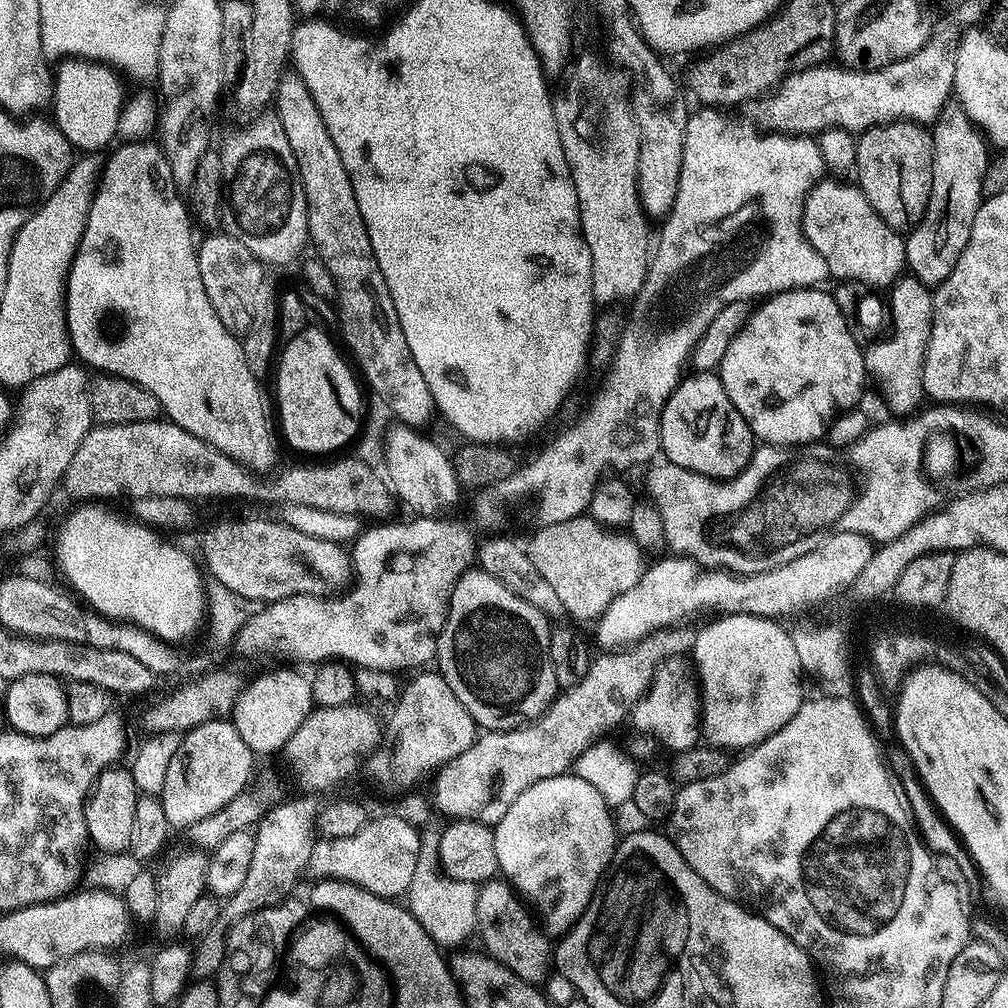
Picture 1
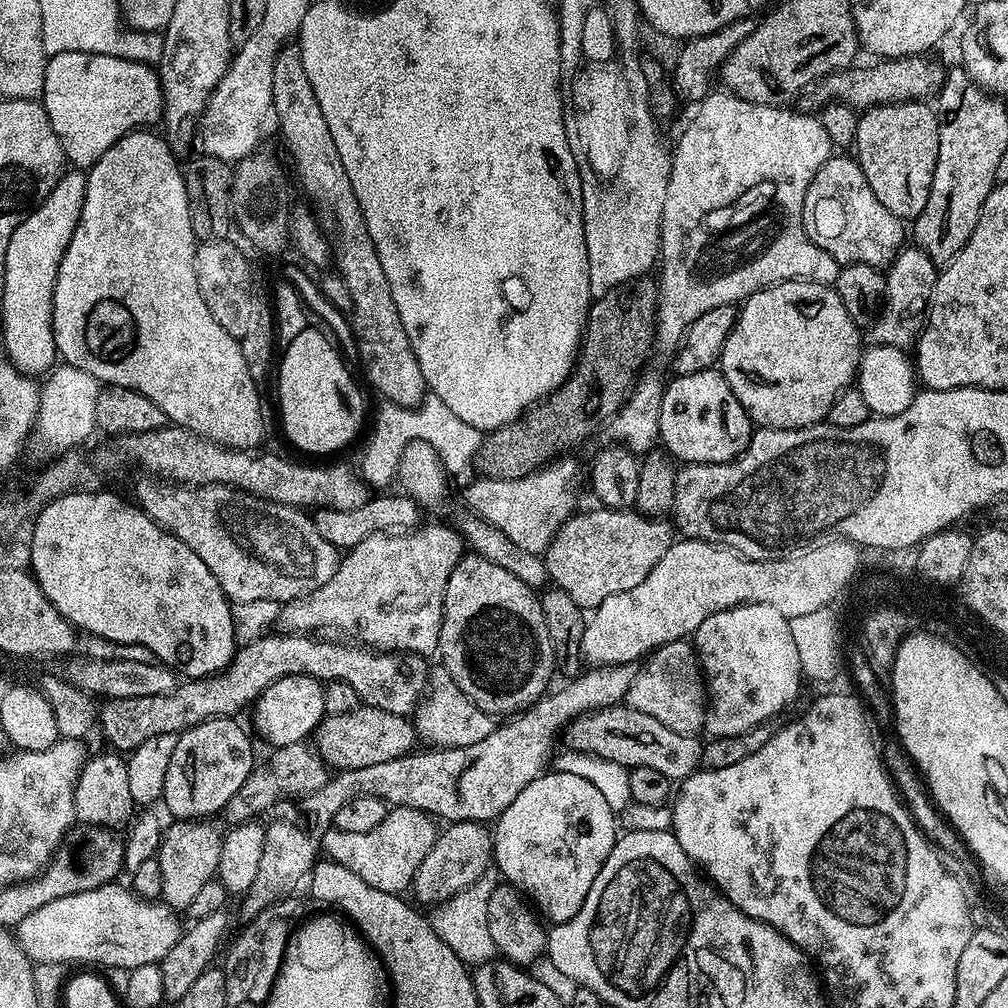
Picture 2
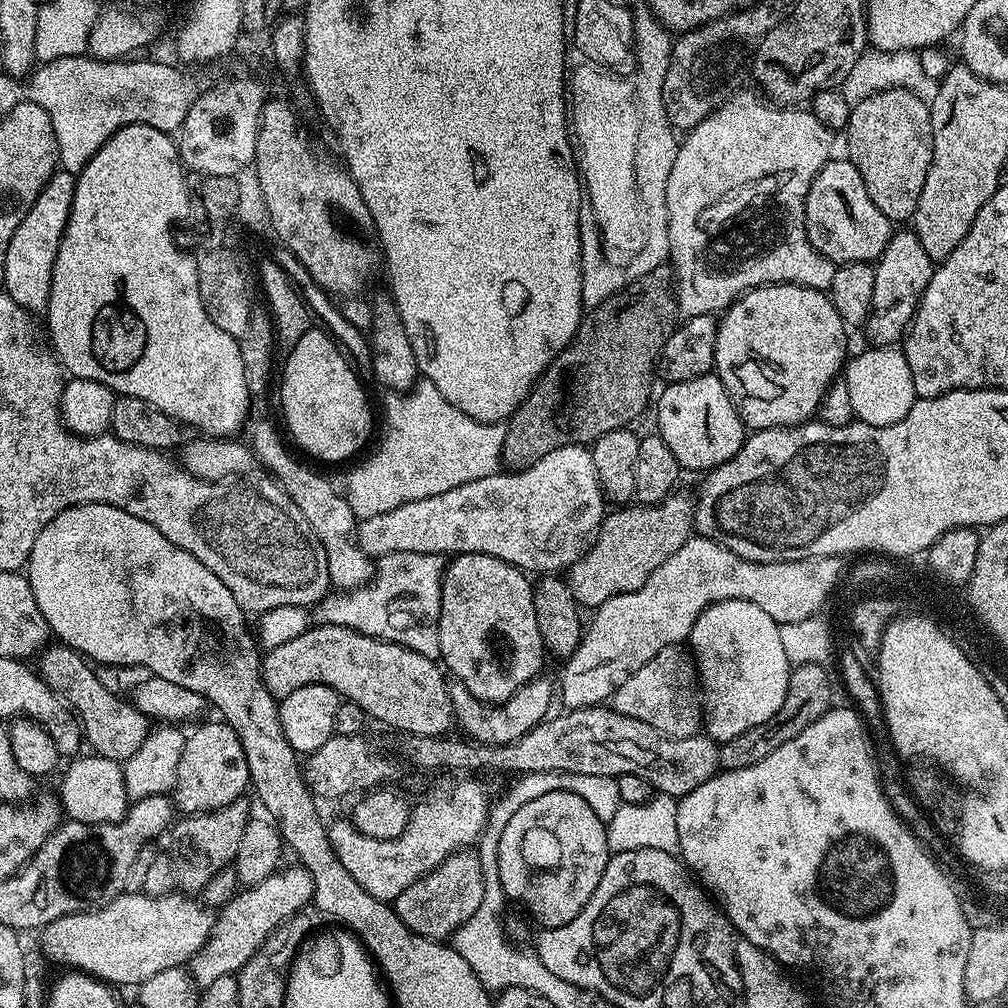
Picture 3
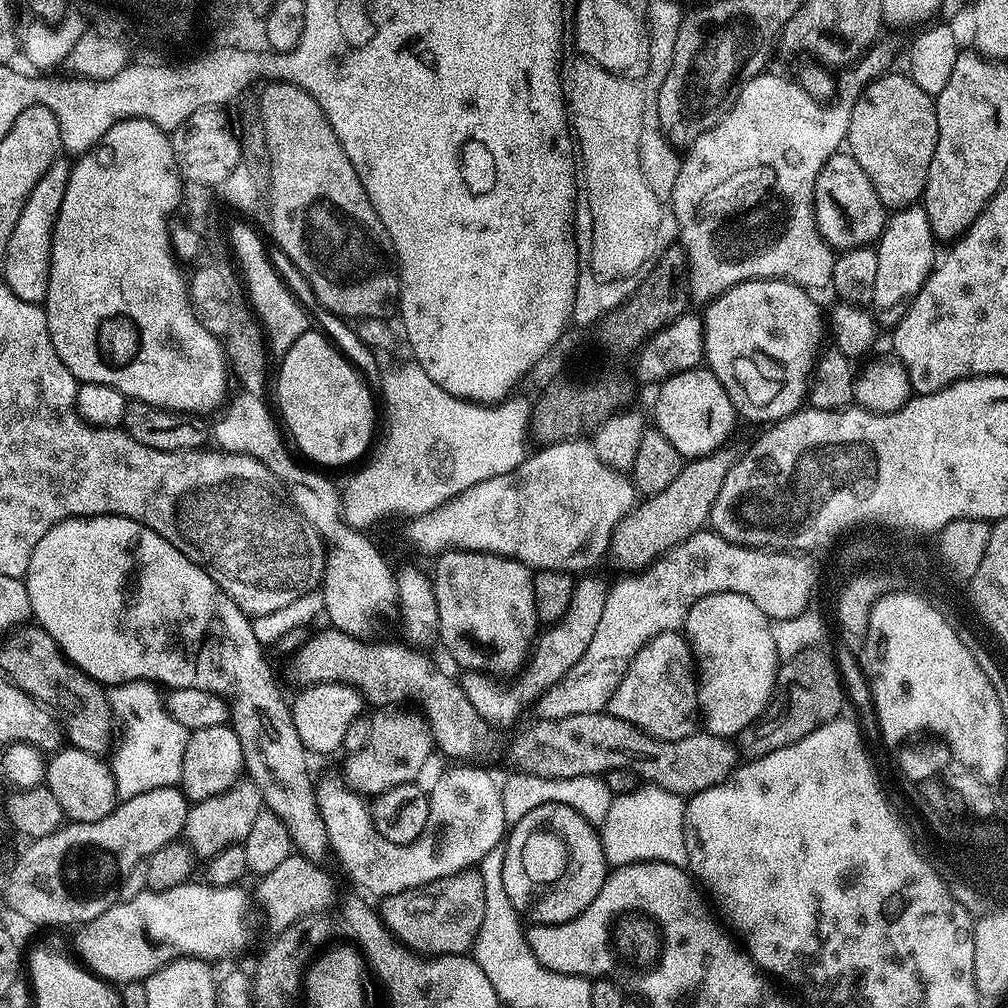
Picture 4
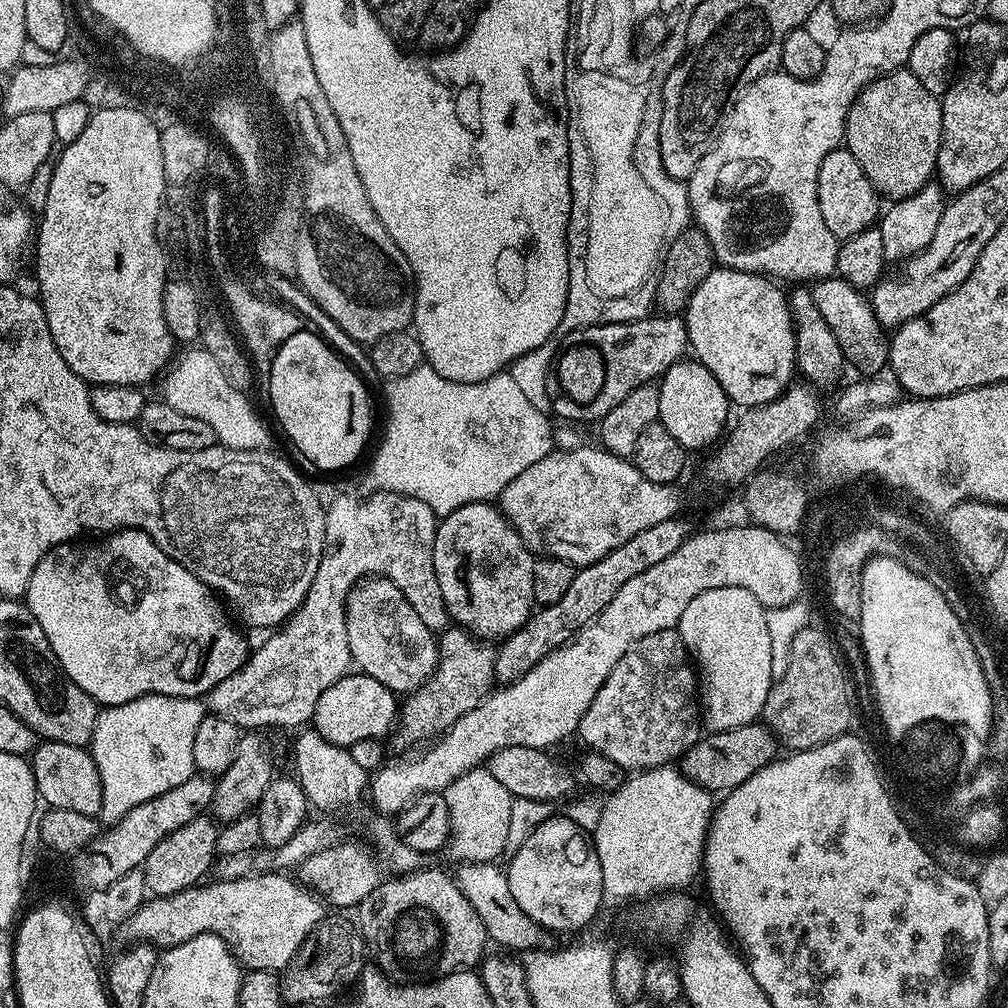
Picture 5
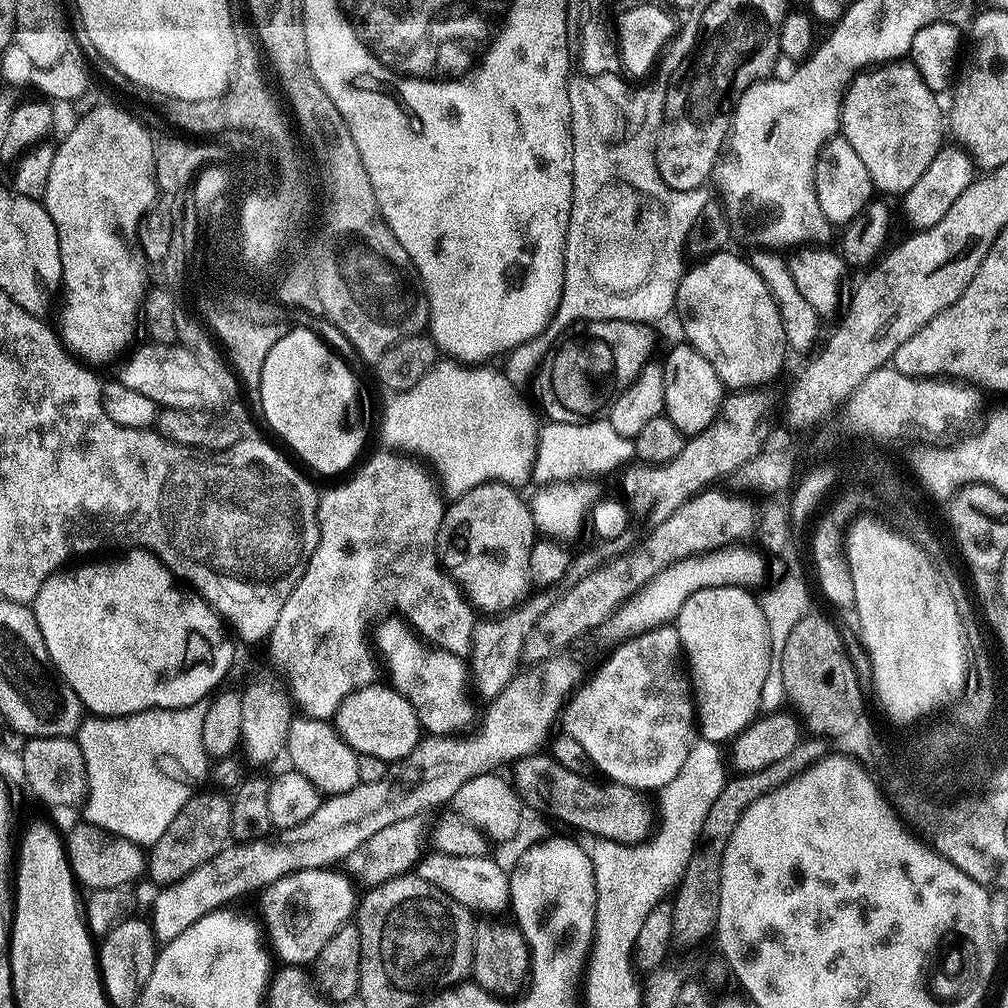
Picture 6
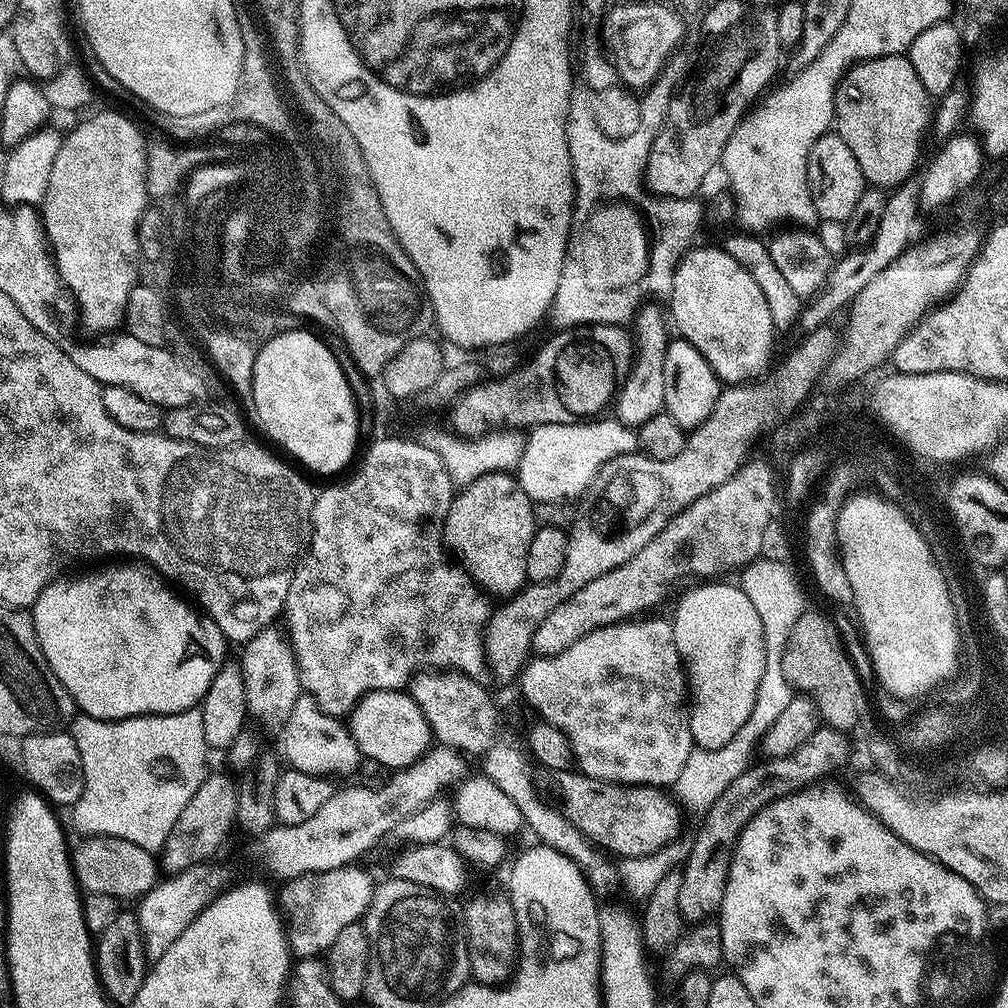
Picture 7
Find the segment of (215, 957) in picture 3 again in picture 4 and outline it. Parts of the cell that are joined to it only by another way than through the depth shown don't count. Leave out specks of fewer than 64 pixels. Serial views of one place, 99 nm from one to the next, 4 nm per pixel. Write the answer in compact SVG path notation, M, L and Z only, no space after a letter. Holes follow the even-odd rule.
M291 854L283 859L274 870L261 875L260 896L266 907L272 911L272 924L276 930L289 928L303 916L315 916L327 913L327 908L336 904L336 880L324 869L323 863L307 860L305 856Z

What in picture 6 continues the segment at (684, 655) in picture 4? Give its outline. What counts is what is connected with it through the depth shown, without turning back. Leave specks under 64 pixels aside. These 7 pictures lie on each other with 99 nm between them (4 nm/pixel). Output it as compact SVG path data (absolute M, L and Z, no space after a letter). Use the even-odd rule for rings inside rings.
M665 626L655 628L641 636L635 636L633 640L625 640L623 644L615 645L611 649L612 652L604 660L604 665L593 674L592 677L585 679L583 683L577 687L576 691L568 697L562 709L562 724L564 720L563 735L574 738L580 745L582 750L586 750L586 754L590 758L593 769L601 777L607 778L613 784L621 784L627 788L634 788L641 793L655 793L657 790L664 788L666 782L671 782L677 776L678 770L682 770L682 762L686 762L686 754L690 754L692 745L698 740L698 725L696 723L696 705L692 695L692 685L690 683L689 673L686 671L685 661L682 659L682 649L680 647L680 639L678 638L678 630L675 626Z

